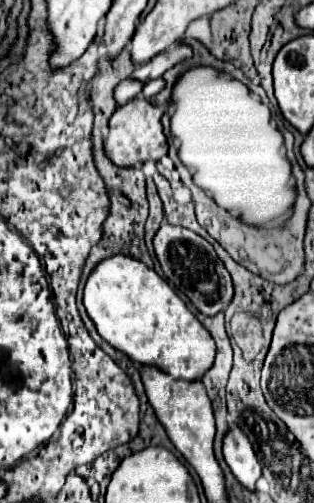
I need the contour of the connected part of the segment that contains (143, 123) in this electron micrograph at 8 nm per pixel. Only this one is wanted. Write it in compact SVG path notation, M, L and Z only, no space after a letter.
M136 97L124 107L116 109L116 113L110 117L110 131L104 139L104 151L106 157L116 163L118 167L140 167L148 159L158 161L168 153L168 141L162 131L160 117L164 115L164 107L154 107L148 99Z

